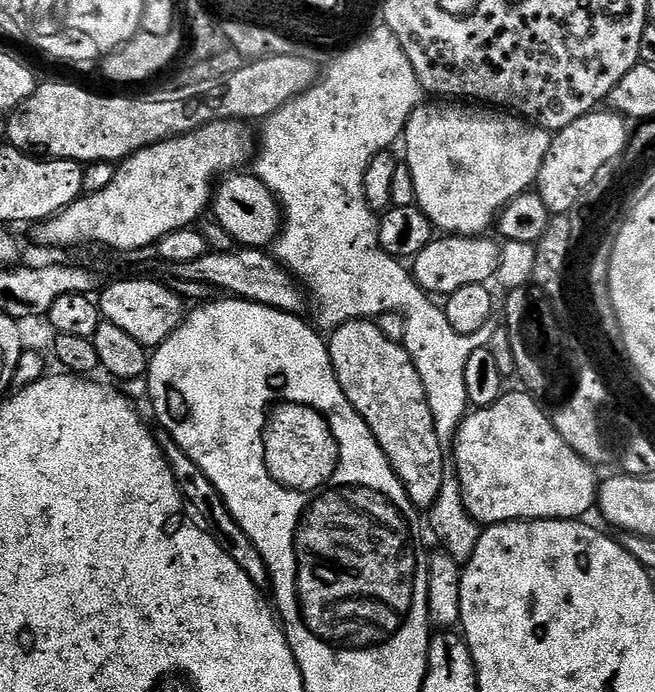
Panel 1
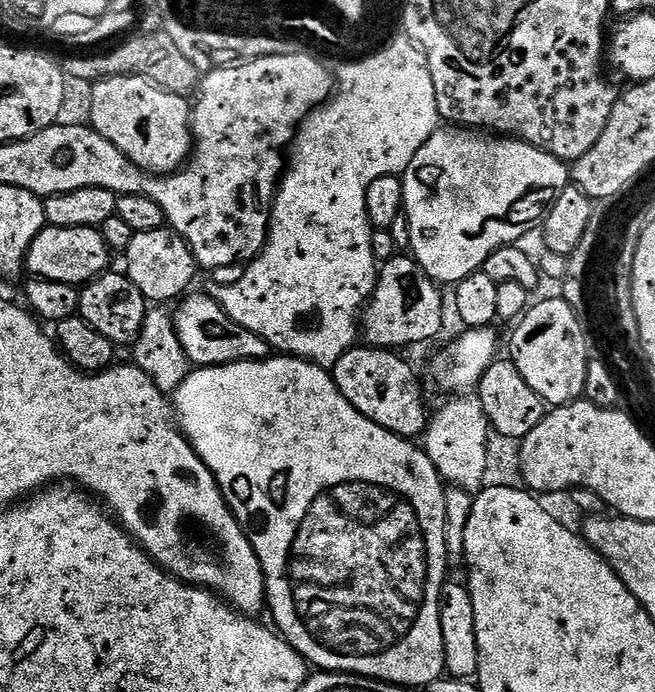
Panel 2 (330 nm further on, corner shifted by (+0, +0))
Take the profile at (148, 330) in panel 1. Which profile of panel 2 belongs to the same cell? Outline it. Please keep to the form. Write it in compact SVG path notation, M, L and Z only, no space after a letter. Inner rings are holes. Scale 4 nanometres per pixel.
M188 294L175 305L174 319L178 342L183 346L193 365L212 368L216 364L233 364L243 360L267 360L270 349L258 334L250 334L246 326L238 326L226 310L213 300L211 295L192 296Z

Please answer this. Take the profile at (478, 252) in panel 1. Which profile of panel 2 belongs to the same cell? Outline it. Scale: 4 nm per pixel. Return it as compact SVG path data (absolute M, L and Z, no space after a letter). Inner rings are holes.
M396 254L383 261L376 277L376 288L362 309L358 321L365 345L373 348L404 350L407 344L424 344L444 328L444 296L435 280L420 269L408 254Z

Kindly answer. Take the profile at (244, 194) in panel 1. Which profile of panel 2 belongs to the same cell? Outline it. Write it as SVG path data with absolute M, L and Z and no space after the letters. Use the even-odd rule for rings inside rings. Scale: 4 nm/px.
M107 76L105 80L97 80L91 85L92 93L88 96L88 116L90 126L98 134L102 134L102 138L106 138L110 142L114 142L114 146L118 146L118 150L122 150L122 154L126 154L126 158L130 158L130 162L138 165L142 171L149 174L167 174L176 171L177 168L183 168L188 162L194 147L192 138L192 109L189 101L178 94L170 94L166 89L160 88L156 84L151 84L145 76Z

